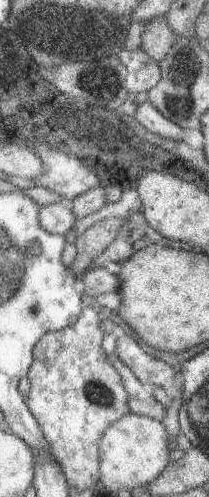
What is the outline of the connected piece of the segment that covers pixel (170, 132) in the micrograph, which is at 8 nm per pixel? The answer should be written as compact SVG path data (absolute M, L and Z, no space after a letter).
M146 101L138 104L138 111L135 117L143 128L163 138L184 142L184 137L188 135L188 129L166 119L151 102Z

